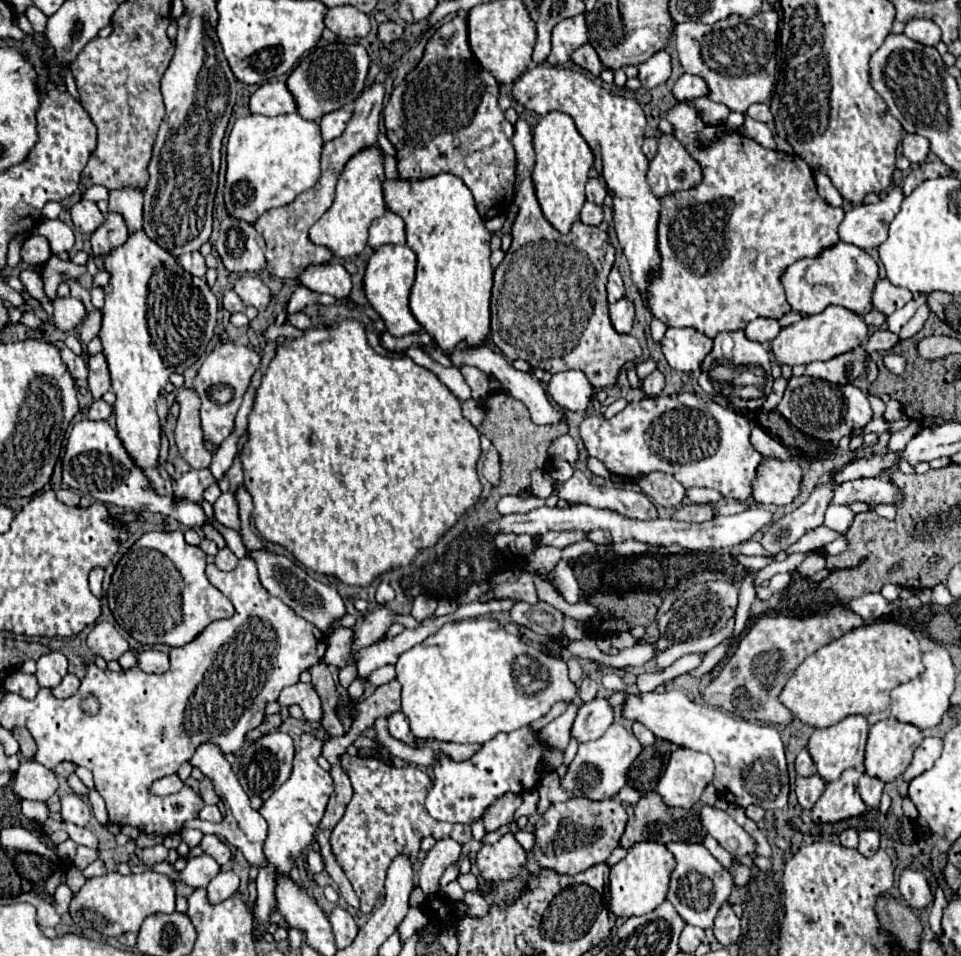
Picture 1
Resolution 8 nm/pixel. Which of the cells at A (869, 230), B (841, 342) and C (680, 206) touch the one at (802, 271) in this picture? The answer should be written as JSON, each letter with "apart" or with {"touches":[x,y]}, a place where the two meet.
{"A":{"touches":[853,244]},"B":{"touches":[836,305]},"C":{"touches":[792,264]}}

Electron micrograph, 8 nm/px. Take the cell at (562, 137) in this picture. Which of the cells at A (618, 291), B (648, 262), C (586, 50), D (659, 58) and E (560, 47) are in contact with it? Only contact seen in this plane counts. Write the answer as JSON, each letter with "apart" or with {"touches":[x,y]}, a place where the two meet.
{"A":"apart","B":{"touches":[576,129]},"C":"apart","D":"apart","E":"apart"}

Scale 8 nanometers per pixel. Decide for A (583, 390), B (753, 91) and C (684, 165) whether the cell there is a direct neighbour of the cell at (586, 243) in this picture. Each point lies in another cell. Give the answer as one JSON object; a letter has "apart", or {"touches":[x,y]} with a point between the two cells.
{"A":{"touches":[580,371]},"B":"apart","C":"apart"}

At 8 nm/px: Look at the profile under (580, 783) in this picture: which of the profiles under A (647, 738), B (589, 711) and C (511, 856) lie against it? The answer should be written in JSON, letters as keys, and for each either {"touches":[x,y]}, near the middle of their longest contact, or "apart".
{"A":{"touches":[636,738]},"B":{"touches":[600,736]},"C":"apart"}

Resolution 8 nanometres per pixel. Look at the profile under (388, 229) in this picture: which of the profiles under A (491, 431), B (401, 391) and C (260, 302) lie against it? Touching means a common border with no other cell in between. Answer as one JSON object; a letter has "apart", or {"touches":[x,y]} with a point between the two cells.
{"A":"apart","B":"apart","C":"apart"}

